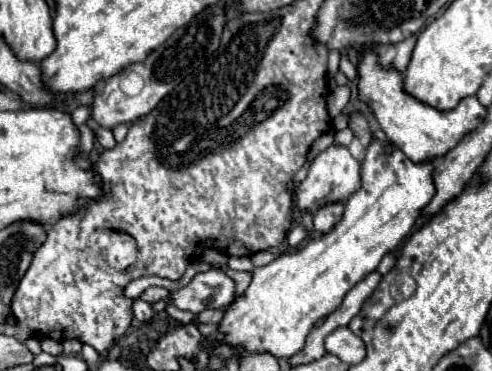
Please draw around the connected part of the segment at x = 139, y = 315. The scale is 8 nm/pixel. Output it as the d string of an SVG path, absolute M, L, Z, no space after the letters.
M134 301L134 317L142 323L148 323L154 319L154 309L150 303L144 303L144 301Z

